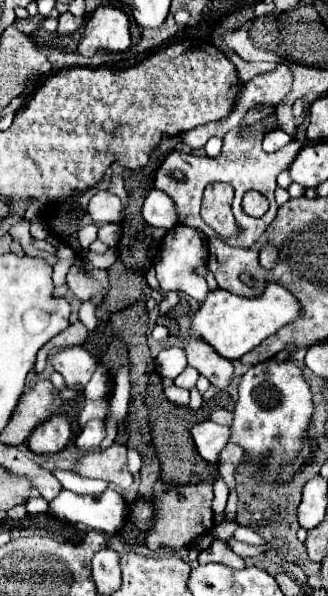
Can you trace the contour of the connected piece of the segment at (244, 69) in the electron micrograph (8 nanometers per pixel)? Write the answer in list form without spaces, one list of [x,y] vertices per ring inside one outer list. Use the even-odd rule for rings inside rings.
[[[227,53],[227,57],[229,57],[231,63],[235,63],[237,73],[239,73],[239,79],[241,79],[243,83],[247,83],[249,79],[253,79],[253,77],[259,75],[261,71],[271,71],[271,69],[275,69],[275,65],[277,65],[277,63],[247,63],[247,61],[243,61],[239,55],[235,55],[235,53]]]

